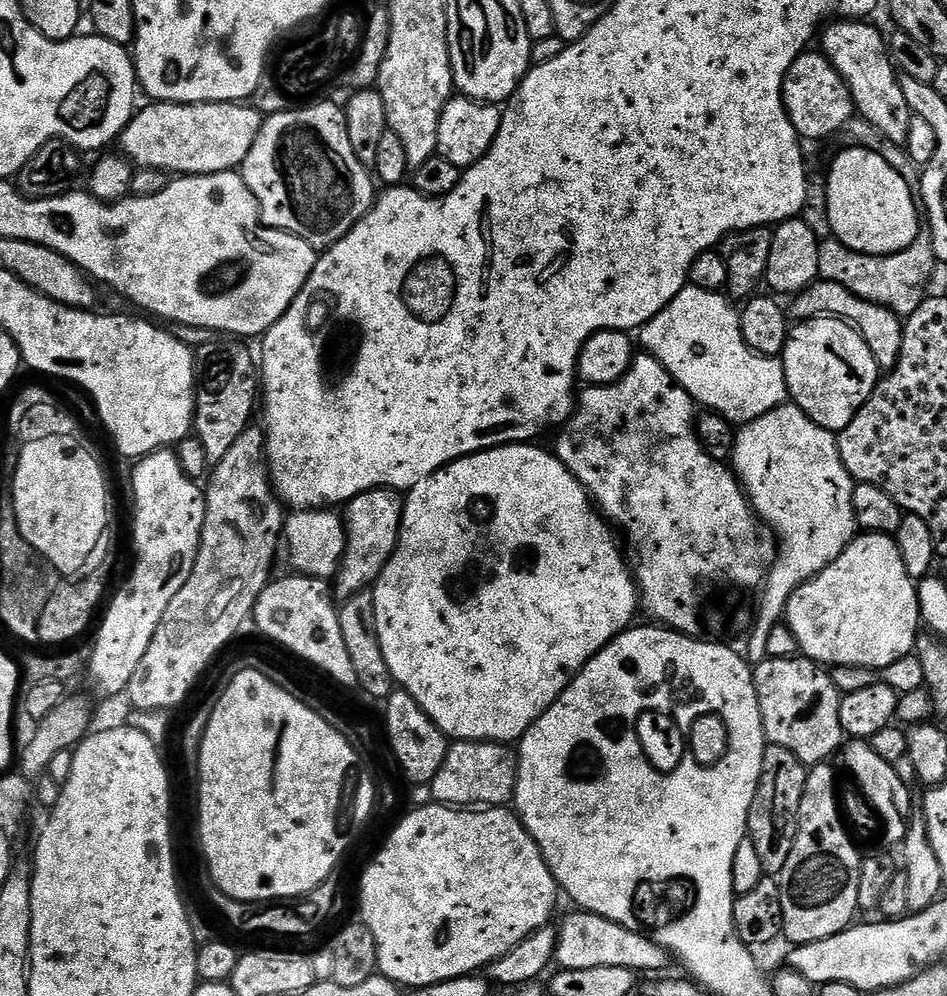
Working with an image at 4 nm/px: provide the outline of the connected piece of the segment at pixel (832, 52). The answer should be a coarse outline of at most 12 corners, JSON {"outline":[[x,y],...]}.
{"outline":[[837,19],[823,55],[855,111],[903,146],[912,111],[889,41],[872,22]]}

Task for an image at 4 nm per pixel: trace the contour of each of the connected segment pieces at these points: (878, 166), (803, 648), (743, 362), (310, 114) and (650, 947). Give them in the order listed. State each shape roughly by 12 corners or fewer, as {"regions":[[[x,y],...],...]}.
{"regions":[[[848,148],[826,175],[831,235],[890,255],[918,238],[913,185]],[[864,532],[794,590],[786,626],[821,666],[913,655],[917,581]],[[685,286],[639,329],[701,409],[743,426],[789,399],[727,295]],[[339,103],[267,117],[242,175],[317,250],[372,209]],[[593,912],[558,924],[566,970],[626,966],[660,974],[670,953]]]}

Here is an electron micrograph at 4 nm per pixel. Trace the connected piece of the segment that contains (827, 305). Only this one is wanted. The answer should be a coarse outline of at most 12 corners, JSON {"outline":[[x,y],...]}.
{"outline":[[811,284],[796,293],[797,321],[835,316],[870,346],[881,373],[902,350],[904,326],[890,309],[846,286]]}

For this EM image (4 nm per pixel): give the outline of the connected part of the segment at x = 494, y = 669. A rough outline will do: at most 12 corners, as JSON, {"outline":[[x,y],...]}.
{"outline":[[551,451],[407,493],[393,681],[518,742],[640,594]]}

